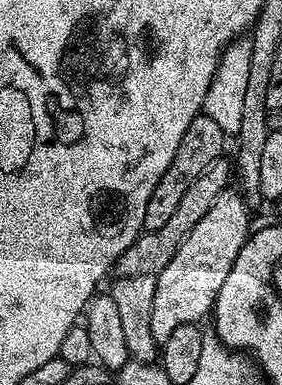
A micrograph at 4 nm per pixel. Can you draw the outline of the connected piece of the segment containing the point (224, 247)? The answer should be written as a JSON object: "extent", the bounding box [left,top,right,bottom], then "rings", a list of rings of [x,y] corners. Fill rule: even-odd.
{"extent":[151,190,250,346],"rings":[[[227,190],[219,194],[211,210],[199,218],[195,230],[183,238],[183,246],[175,250],[175,258],[163,266],[156,277],[155,303],[151,309],[151,331],[158,346],[167,342],[177,327],[197,324],[212,313],[219,290],[223,290],[223,282],[227,282],[227,274],[231,274],[231,268],[235,266],[239,250],[243,250],[250,238],[249,212],[250,205],[245,203],[240,191]]]}

